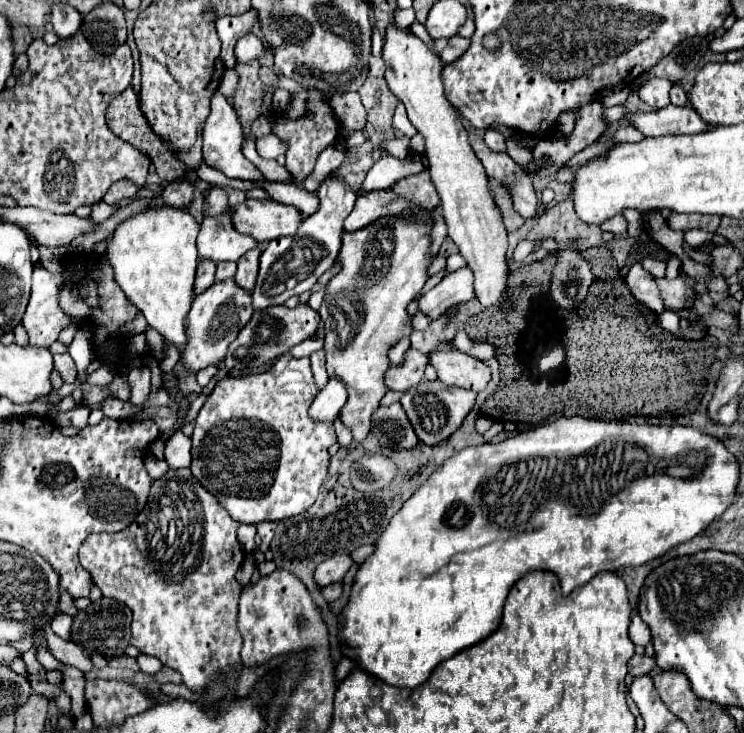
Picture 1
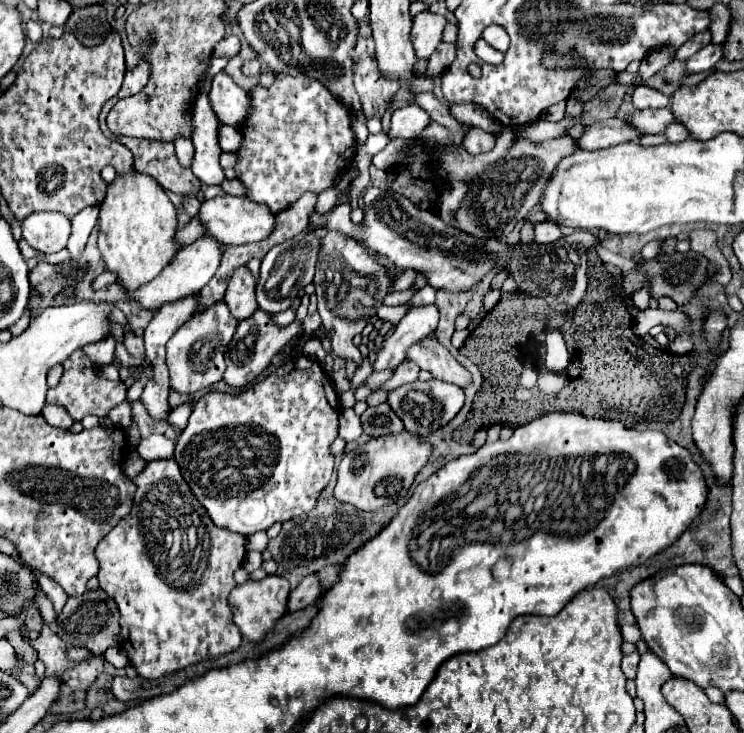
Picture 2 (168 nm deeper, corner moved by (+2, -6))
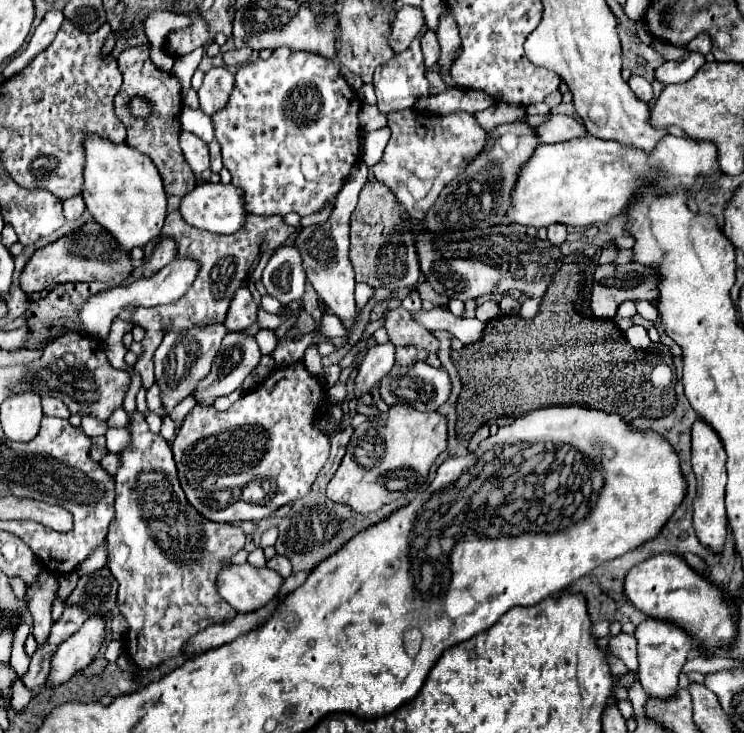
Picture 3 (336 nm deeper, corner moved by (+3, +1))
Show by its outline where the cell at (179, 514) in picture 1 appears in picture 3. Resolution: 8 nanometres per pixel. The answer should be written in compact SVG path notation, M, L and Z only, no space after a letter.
M133 413L129 417L129 429L133 435L131 445L121 453L121 469L115 475L115 519L107 535L107 567L119 583L117 607L125 617L129 629L123 637L125 653L141 667L149 669L177 657L191 637L205 631L211 625L231 621L237 611L227 605L217 593L217 575L229 567L231 557L243 549L245 535L239 527L229 523L215 523L205 519L185 497L181 489L177 467L169 443L153 435L143 415Z

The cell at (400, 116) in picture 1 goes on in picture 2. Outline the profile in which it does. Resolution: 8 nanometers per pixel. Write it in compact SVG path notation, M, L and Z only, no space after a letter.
M408 104L392 112L388 138L418 138L428 124L430 124L428 112L416 104Z

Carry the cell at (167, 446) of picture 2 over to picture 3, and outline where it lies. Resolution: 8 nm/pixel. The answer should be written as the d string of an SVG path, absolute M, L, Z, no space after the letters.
M123 427L123 429L109 429L105 433L105 437L107 437L107 449L111 453L121 453L131 443L131 433L129 433L127 427Z

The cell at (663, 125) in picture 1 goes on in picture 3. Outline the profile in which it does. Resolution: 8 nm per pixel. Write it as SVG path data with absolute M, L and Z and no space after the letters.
M551 115L549 121L537 129L539 129L541 143L561 143L561 141L569 141L573 137L587 135L585 125L567 115Z

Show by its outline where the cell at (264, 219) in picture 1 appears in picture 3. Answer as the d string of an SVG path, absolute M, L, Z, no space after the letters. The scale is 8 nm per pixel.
M199 183L195 191L187 193L181 201L181 217L185 219L185 223L189 223L191 227L199 227L205 231L213 231L213 233L223 233L223 235L233 235L237 233L247 219L247 209L245 209L245 195L243 189L237 189L233 183L223 185L223 183Z

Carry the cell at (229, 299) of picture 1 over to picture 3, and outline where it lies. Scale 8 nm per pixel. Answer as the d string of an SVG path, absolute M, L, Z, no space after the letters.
M213 323L207 327L199 327L197 331L181 331L181 333L167 333L155 351L155 379L163 393L163 405L167 405L167 413L187 395L193 393L197 383L207 377L211 371L213 359L219 351L219 345L225 337L227 329L223 323Z

